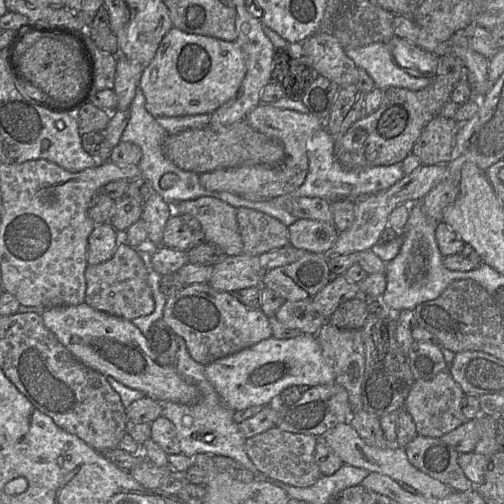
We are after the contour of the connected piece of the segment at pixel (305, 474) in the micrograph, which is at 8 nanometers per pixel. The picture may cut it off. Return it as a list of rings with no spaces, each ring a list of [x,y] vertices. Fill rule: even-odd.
[[[274,427],[248,438],[245,449],[260,473],[287,485],[305,488],[312,486],[322,476],[314,459],[316,442],[314,435],[292,433]]]

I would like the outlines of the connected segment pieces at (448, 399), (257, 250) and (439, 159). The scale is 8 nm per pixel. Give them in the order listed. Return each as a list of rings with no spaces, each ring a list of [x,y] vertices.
[[[444,370],[430,380],[415,380],[403,408],[411,415],[418,435],[441,438],[465,422],[461,411],[461,401],[464,395],[449,371]]]
[[[240,207],[236,211],[242,253],[259,256],[289,244],[288,227],[262,212]]]
[[[437,115],[425,125],[412,153],[425,166],[447,164],[452,157],[460,125],[454,118]]]

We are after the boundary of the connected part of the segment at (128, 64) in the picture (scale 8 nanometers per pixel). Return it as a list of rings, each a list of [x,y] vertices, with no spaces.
[[[117,55],[116,75],[113,91],[117,97],[116,110],[129,109],[139,87],[144,67]]]

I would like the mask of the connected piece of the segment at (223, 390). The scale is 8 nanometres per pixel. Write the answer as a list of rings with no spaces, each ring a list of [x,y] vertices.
[[[303,333],[290,339],[272,336],[235,354],[217,359],[205,366],[205,375],[222,401],[232,410],[268,405],[290,386],[333,384],[333,369],[324,360],[313,334]]]

